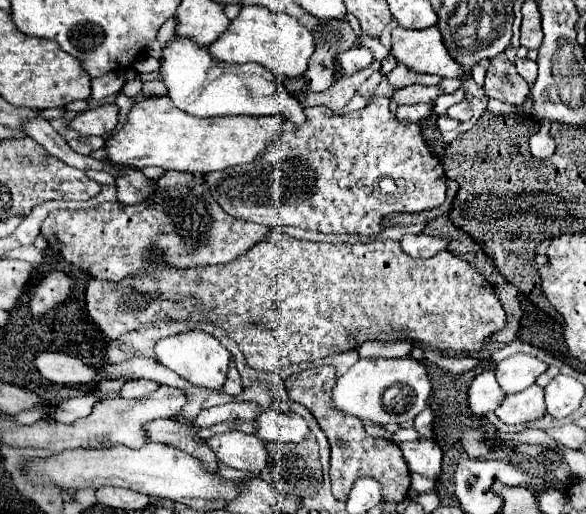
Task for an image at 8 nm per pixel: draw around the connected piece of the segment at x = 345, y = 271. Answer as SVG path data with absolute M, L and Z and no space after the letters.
M272 230L262 242L252 246L242 258L236 258L236 262L230 264L216 264L216 266L196 266L196 268L172 268L166 264L150 264L140 274L130 276L122 282L106 282L106 280L90 280L86 288L86 308L90 318L98 324L98 328L106 334L110 340L118 340L122 334L140 330L146 324L156 324L162 320L190 320L190 322L210 322L214 326L220 326L228 332L228 336L240 346L240 350L246 356L246 364L254 370L268 370L268 372L280 372L288 368L290 364L300 362L314 362L332 354L342 354L348 350L358 348L364 340L412 340L422 342L426 346L438 348L438 350L452 350L452 352L476 352L482 348L484 340L500 330L506 324L504 308L494 292L494 288L462 258L452 254L449 250L440 250L436 256L428 260L416 260L400 250L400 242L394 240L374 240L366 244L330 244L330 242L308 242L308 240L292 240L292 236L286 236L282 232Z

